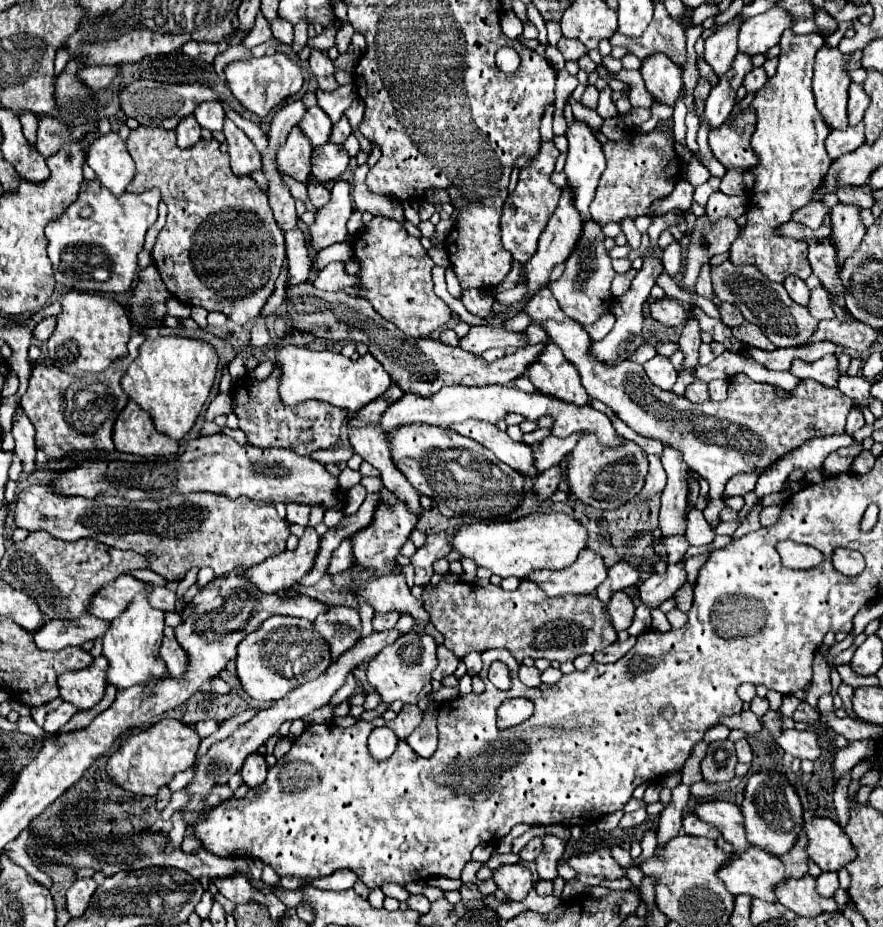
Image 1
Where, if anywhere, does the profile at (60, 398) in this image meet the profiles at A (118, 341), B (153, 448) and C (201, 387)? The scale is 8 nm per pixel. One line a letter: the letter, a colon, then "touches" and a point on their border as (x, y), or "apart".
A: touches (83, 371)
B: touches (113, 425)
C: touches (121, 385)

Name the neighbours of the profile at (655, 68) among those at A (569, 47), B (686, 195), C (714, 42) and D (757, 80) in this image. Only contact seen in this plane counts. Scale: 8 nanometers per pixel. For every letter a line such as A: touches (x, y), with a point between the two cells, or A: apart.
A: apart
B: apart
C: apart
D: apart

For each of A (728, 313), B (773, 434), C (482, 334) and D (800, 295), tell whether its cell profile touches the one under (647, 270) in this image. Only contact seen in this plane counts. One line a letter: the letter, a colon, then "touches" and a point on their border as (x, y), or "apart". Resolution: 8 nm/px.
A: apart
B: touches (602, 361)
C: apart
D: apart

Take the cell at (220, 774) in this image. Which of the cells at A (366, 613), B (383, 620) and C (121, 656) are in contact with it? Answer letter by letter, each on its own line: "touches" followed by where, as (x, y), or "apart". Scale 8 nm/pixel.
A: touches (367, 635)
B: touches (384, 630)
C: apart

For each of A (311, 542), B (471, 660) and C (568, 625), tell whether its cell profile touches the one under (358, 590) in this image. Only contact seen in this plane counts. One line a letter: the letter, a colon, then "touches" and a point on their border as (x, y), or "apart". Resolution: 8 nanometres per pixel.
A: apart
B: apart
C: touches (425, 610)

